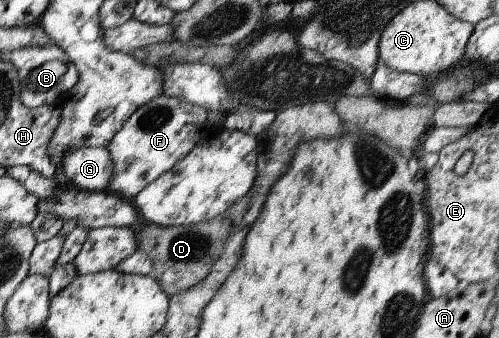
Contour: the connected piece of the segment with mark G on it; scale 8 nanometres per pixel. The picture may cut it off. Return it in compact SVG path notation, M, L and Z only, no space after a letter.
M72 148L66 150L59 177L79 190L108 191L113 162L107 148Z

